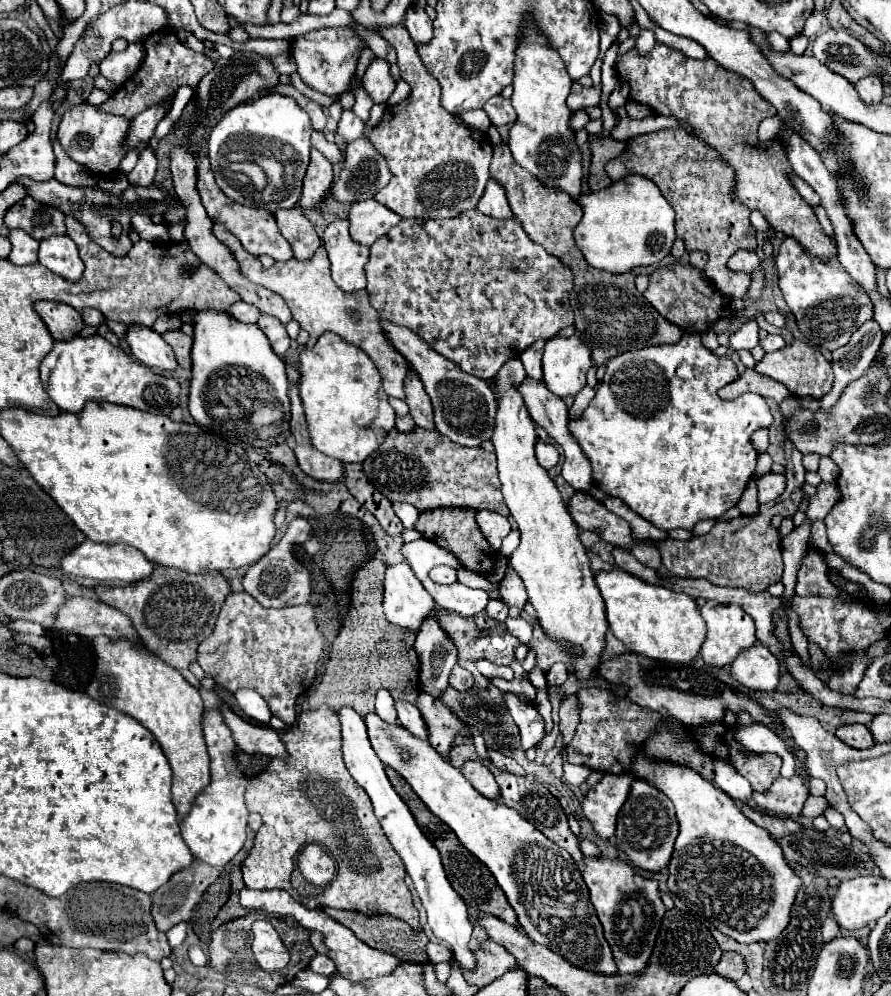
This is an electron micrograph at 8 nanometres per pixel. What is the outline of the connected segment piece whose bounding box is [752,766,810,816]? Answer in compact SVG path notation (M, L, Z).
M806 766L802 768L804 776L794 774L792 778L776 778L772 786L766 792L754 792L752 800L756 806L764 812L780 814L780 816L800 816L804 802L810 796L810 786L808 786L808 772Z

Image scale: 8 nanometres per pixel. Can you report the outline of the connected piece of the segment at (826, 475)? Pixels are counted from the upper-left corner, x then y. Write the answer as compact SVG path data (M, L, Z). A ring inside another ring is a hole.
M822 456L820 458L820 468L818 468L818 474L824 482L836 482L838 474L840 474L840 468L836 466L836 462L832 462L830 456Z

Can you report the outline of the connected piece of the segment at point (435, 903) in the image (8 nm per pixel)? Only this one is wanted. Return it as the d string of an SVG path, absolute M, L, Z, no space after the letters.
M342 706L338 710L338 716L340 716L340 726L342 726L342 752L344 752L346 768L352 774L352 778L370 796L370 800L374 804L374 814L380 820L384 834L388 836L392 848L402 858L406 874L412 878L412 884L414 884L414 888L416 888L416 892L422 900L422 906L428 914L428 926L432 928L436 938L442 938L444 942L448 942L452 946L452 954L454 954L454 960L458 962L458 966L472 970L476 966L476 960L474 960L472 950L468 948L470 934L472 934L472 924L470 924L468 914L466 914L468 908L466 908L464 900L450 886L450 882L444 874L438 850L422 834L412 812L404 804L404 800L394 792L394 788L392 788L392 784L390 784L390 780L384 772L384 764L380 762L380 758L376 756L376 752L370 746L370 740L368 740L368 734L366 734L366 724L364 724L362 716L358 712L354 712L354 708L350 708L350 706Z

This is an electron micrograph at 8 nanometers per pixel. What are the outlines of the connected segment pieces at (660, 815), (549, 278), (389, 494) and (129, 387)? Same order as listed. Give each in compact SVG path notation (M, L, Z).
M634 780L632 790L628 794L628 802L624 802L618 814L616 836L614 836L618 850L622 850L632 860L634 866L650 872L660 872L662 868L668 866L676 836L678 836L678 822L674 816L672 802L648 782Z
M468 210L456 218L450 220L418 220L418 218L410 218L410 220L400 220L398 226L394 226L388 234L384 234L382 238L378 238L372 246L370 246L370 260L366 264L366 280L368 280L368 296L372 302L372 308L386 320L406 326L412 332L416 332L432 350L436 350L438 354L446 356L448 360L452 360L460 370L464 370L466 374L478 376L482 380L490 380L500 366L504 364L504 356L508 354L508 358L522 354L528 346L532 346L532 342L538 340L550 340L554 336L558 336L558 332L566 326L572 324L572 308L570 308L570 292L574 286L574 274L570 266L564 266L556 256L548 254L540 244L534 244L526 232L522 230L520 222L516 220L496 220L496 218L488 218L486 214L480 214L478 210Z
M414 428L412 432L392 430L384 444L372 452L364 460L364 474L380 494L384 494L392 502L408 502L418 508L418 512L434 510L434 508L474 508L474 510L492 510L502 516L508 516L508 508L504 504L500 492L500 480L496 470L496 456L492 452L484 452L482 448L464 448L456 446L448 438L444 438L438 430Z
M98 334L54 342L54 348L42 360L40 376L48 396L64 412L80 412L88 400L106 400L146 412L170 414L180 394L180 384L174 378L156 374L152 368L126 356L120 346L112 346Z

